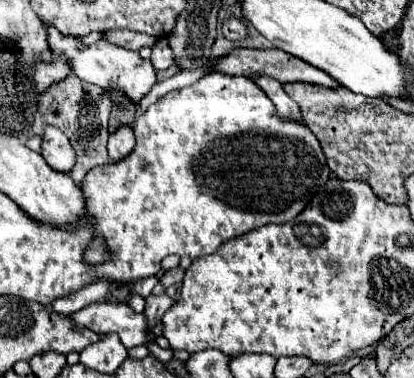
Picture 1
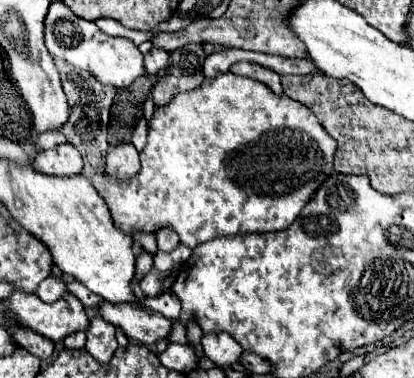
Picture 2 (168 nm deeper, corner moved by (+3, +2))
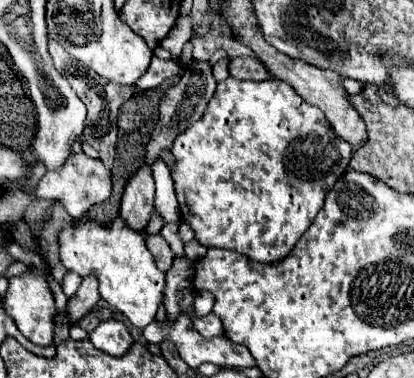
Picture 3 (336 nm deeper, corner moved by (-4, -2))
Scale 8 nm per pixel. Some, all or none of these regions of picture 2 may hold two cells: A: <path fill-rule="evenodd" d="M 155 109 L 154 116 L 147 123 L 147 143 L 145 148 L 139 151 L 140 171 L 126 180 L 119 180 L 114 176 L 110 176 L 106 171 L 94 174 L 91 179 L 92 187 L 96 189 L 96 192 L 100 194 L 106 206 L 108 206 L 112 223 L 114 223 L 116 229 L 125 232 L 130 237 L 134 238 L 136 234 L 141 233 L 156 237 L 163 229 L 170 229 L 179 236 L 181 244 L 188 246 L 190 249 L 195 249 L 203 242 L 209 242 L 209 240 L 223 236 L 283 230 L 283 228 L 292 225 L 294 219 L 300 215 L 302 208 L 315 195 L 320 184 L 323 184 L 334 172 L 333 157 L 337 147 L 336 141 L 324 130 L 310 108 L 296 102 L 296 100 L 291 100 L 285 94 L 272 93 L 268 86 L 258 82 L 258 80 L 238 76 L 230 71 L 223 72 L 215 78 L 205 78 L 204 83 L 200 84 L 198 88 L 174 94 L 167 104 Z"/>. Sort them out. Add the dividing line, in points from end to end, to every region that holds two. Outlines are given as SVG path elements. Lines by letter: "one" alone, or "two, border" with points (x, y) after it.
A: one

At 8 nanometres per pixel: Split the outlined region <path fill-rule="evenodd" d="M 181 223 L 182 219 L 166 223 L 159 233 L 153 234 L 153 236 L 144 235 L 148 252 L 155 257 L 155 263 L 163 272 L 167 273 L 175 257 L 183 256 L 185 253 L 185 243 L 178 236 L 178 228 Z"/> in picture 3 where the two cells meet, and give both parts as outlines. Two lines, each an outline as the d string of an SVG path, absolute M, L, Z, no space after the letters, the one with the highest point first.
M182 219L176 220L174 222L166 223L163 228L161 228L159 234L167 240L167 244L169 244L169 248L171 248L171 252L173 252L174 258L177 256L183 256L185 253L184 249L184 242L178 236L178 228L182 223Z
M159 233L153 234L153 236L144 235L144 239L148 252L151 252L155 257L155 263L158 265L159 270L167 273L174 260L173 252L171 252L167 240Z

